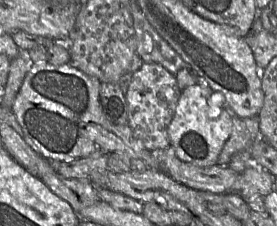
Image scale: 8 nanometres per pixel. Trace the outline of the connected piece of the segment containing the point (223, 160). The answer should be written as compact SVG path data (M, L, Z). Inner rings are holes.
M258 116L233 118L232 133L219 155L217 165L228 165L231 158L244 150L249 150L254 141L260 138Z

